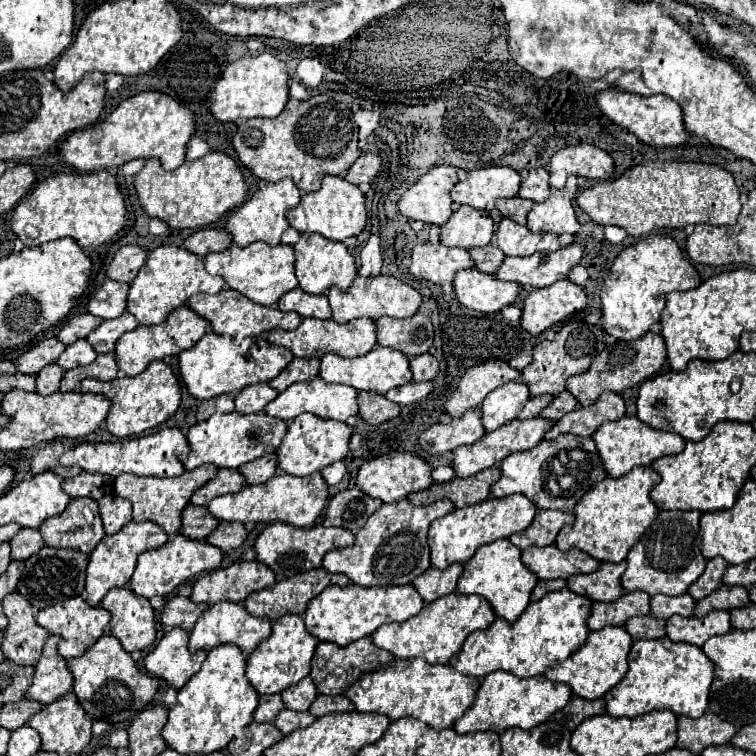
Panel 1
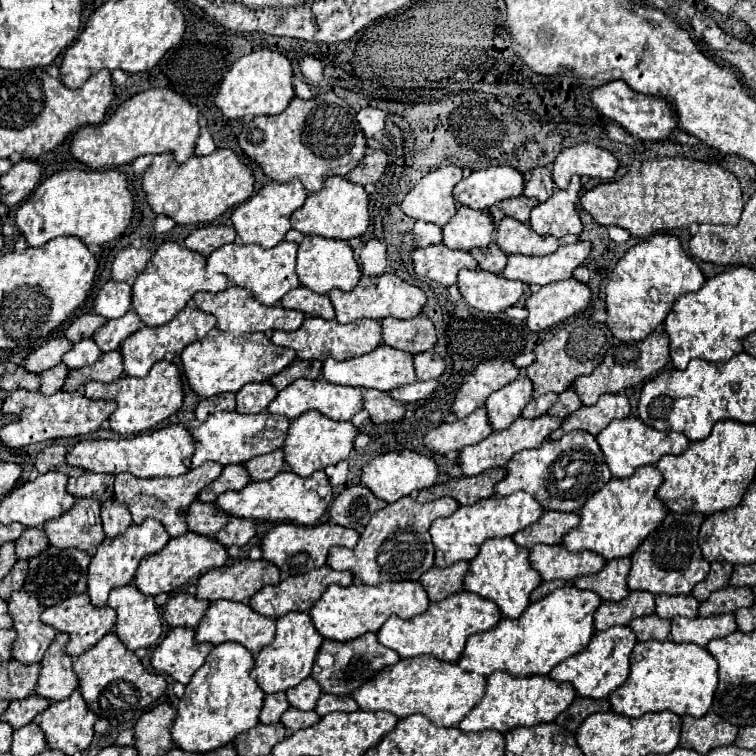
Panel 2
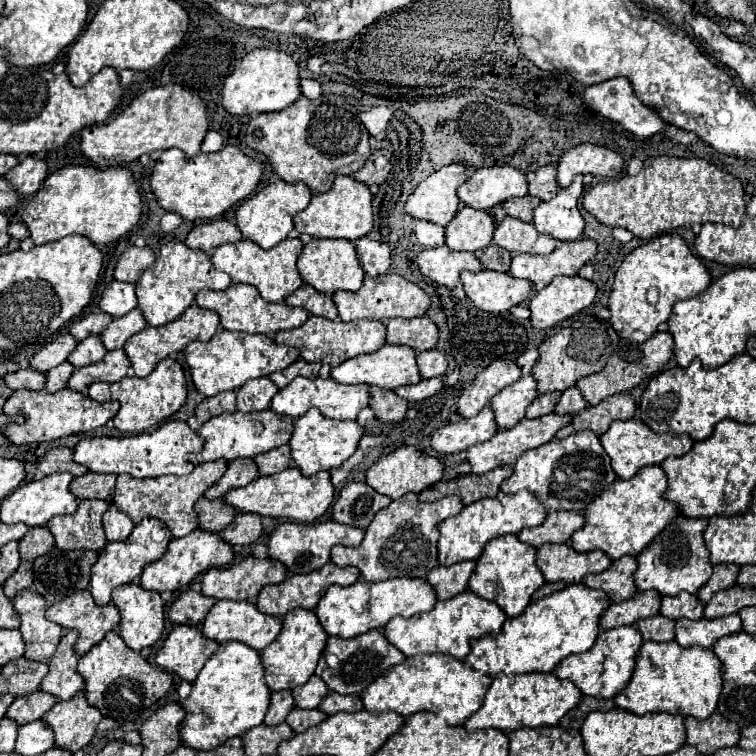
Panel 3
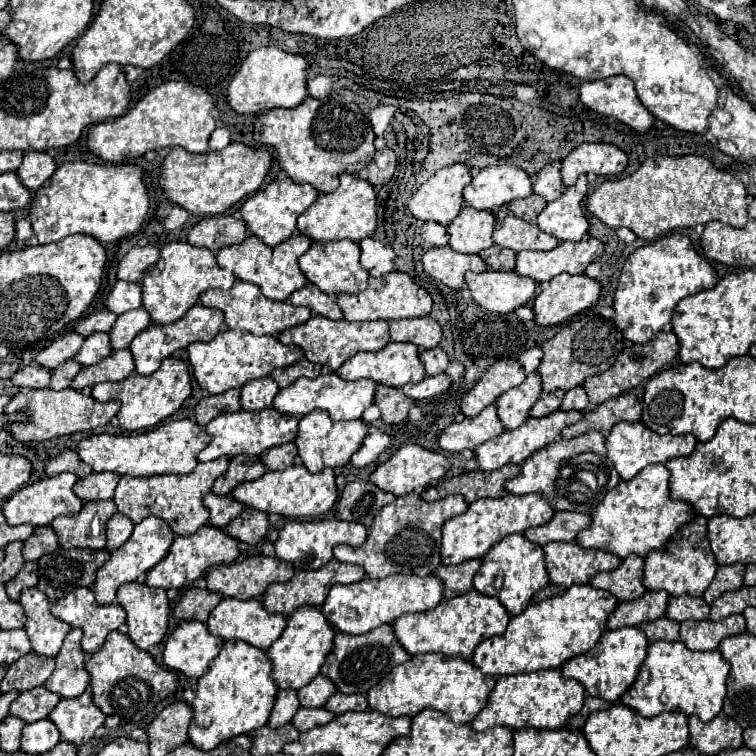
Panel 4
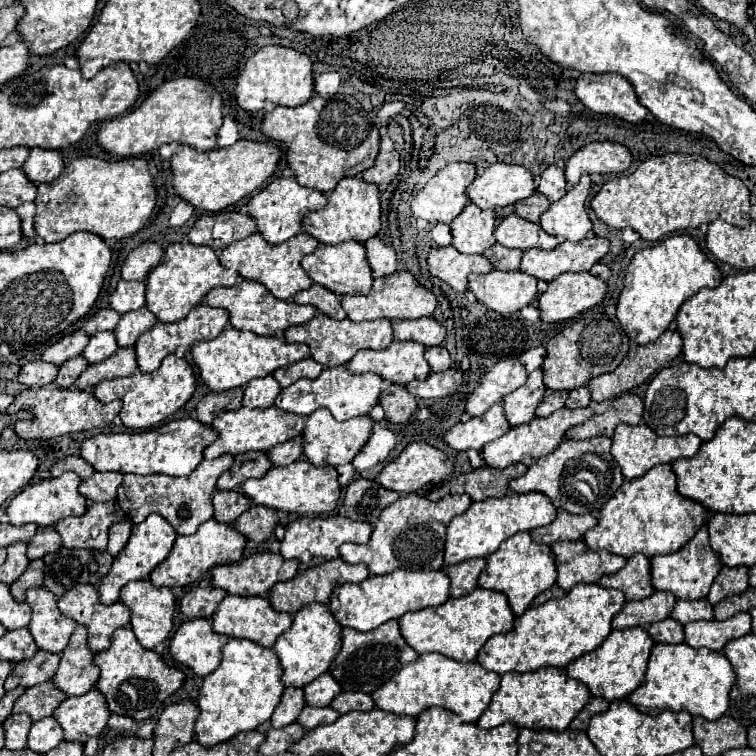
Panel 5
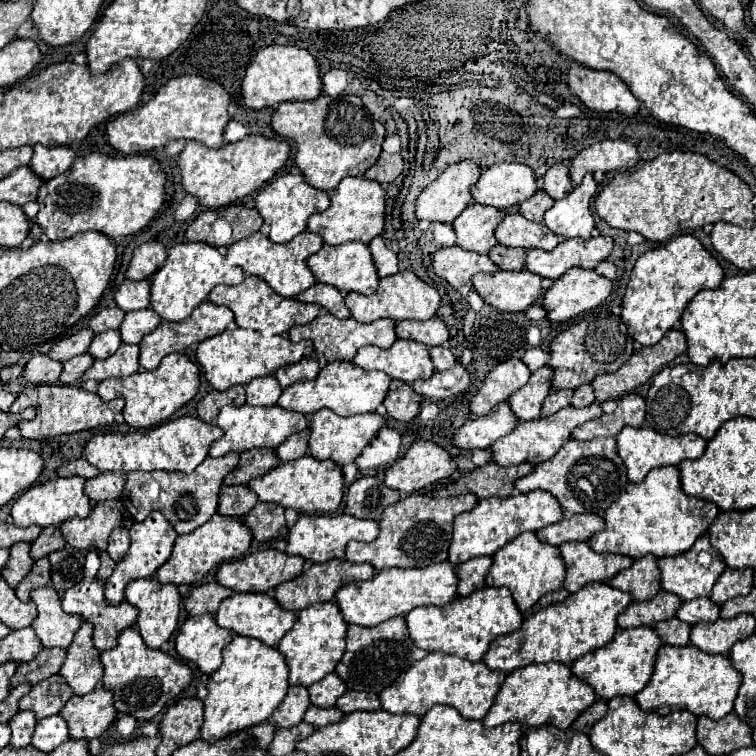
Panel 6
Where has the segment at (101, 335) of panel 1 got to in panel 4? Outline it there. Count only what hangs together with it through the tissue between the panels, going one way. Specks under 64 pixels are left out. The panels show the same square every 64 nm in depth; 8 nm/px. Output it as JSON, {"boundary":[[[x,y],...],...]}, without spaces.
{"boundary":[[[138,308],[138,310],[130,310],[126,314],[122,314],[114,328],[110,330],[110,342],[112,342],[112,348],[118,350],[118,348],[128,348],[130,346],[130,340],[136,338],[142,330],[146,330],[148,326],[152,324],[152,318],[148,318],[148,312],[146,308]]]}

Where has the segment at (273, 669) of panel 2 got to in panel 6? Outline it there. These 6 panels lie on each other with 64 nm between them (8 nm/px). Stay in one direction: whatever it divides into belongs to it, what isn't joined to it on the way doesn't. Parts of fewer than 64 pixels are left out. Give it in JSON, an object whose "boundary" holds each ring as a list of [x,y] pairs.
{"boundary":[[[316,602],[304,610],[298,612],[298,620],[292,626],[290,632],[280,640],[276,646],[288,662],[290,668],[290,684],[302,684],[302,686],[312,686],[320,682],[324,676],[334,672],[336,664],[340,662],[340,656],[344,656],[346,648],[346,632],[348,626],[340,616],[340,608],[336,608],[336,602]]]}

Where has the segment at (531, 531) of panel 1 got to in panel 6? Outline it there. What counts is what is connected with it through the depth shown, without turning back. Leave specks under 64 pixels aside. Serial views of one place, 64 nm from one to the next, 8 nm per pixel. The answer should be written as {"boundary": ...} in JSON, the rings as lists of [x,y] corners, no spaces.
{"boundary":[[[566,514],[560,524],[546,526],[546,528],[538,530],[536,534],[542,542],[560,546],[564,542],[574,542],[574,540],[586,542],[600,530],[604,530],[604,518],[600,518],[596,514],[580,514],[580,516]]]}

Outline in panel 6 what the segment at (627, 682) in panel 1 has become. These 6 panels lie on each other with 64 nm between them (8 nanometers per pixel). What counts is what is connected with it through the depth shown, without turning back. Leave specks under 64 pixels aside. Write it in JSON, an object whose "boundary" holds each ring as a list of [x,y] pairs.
{"boundary":[[[664,644],[658,650],[650,684],[644,690],[640,690],[634,698],[638,706],[648,712],[682,708],[696,716],[708,716],[712,720],[720,720],[734,710],[734,700],[736,700],[736,692],[740,690],[740,682],[742,676],[740,672],[736,672],[728,656],[706,654],[692,644],[688,646]]]}

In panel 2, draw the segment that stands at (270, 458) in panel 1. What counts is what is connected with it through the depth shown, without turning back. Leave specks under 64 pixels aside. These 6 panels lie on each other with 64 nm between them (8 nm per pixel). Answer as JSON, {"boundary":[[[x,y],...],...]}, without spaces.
{"boundary":[[[278,448],[270,454],[256,456],[244,464],[252,476],[252,480],[268,480],[274,478],[284,468],[284,450]]]}

